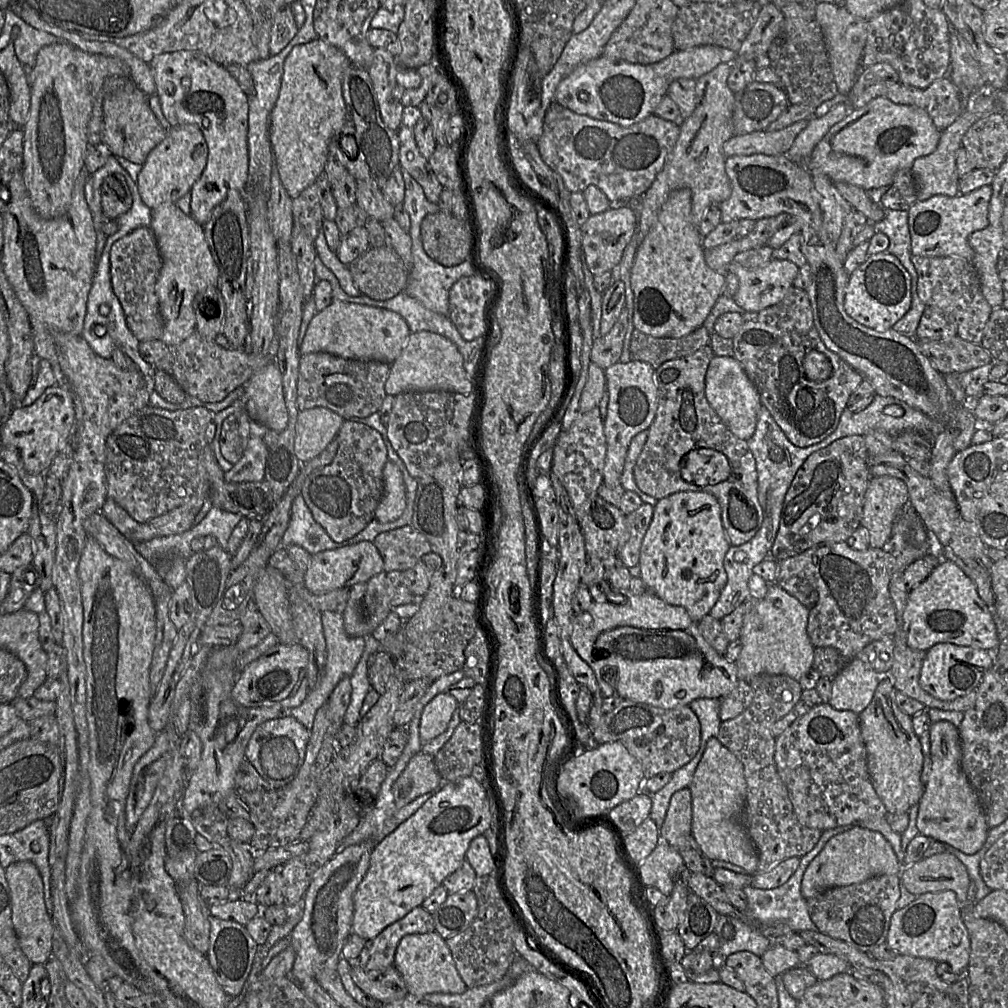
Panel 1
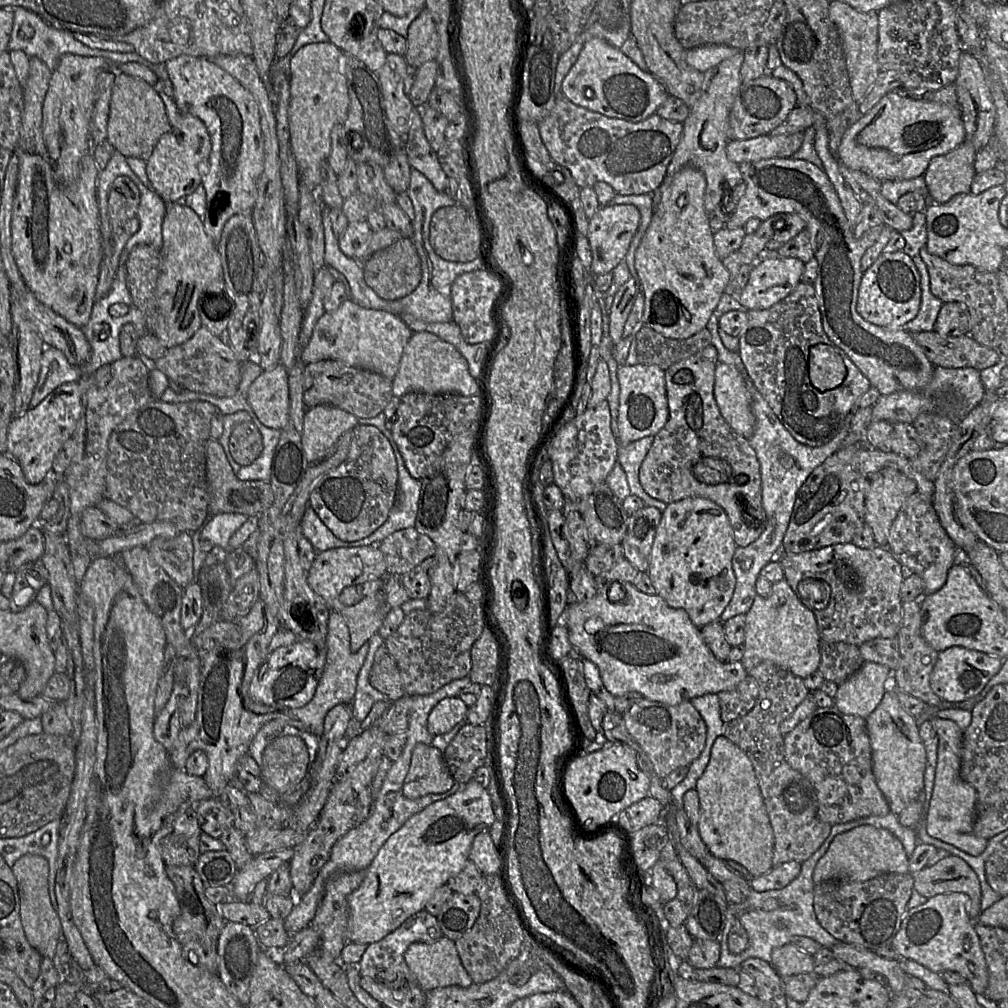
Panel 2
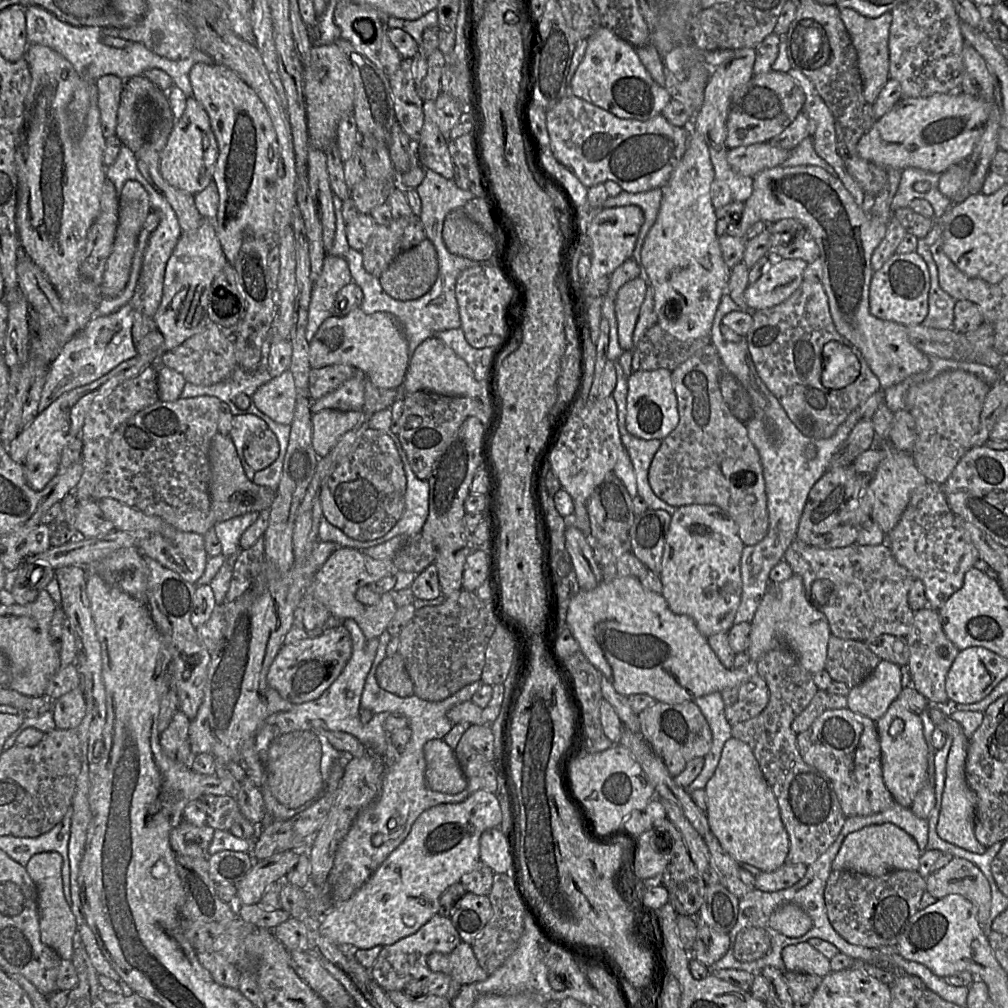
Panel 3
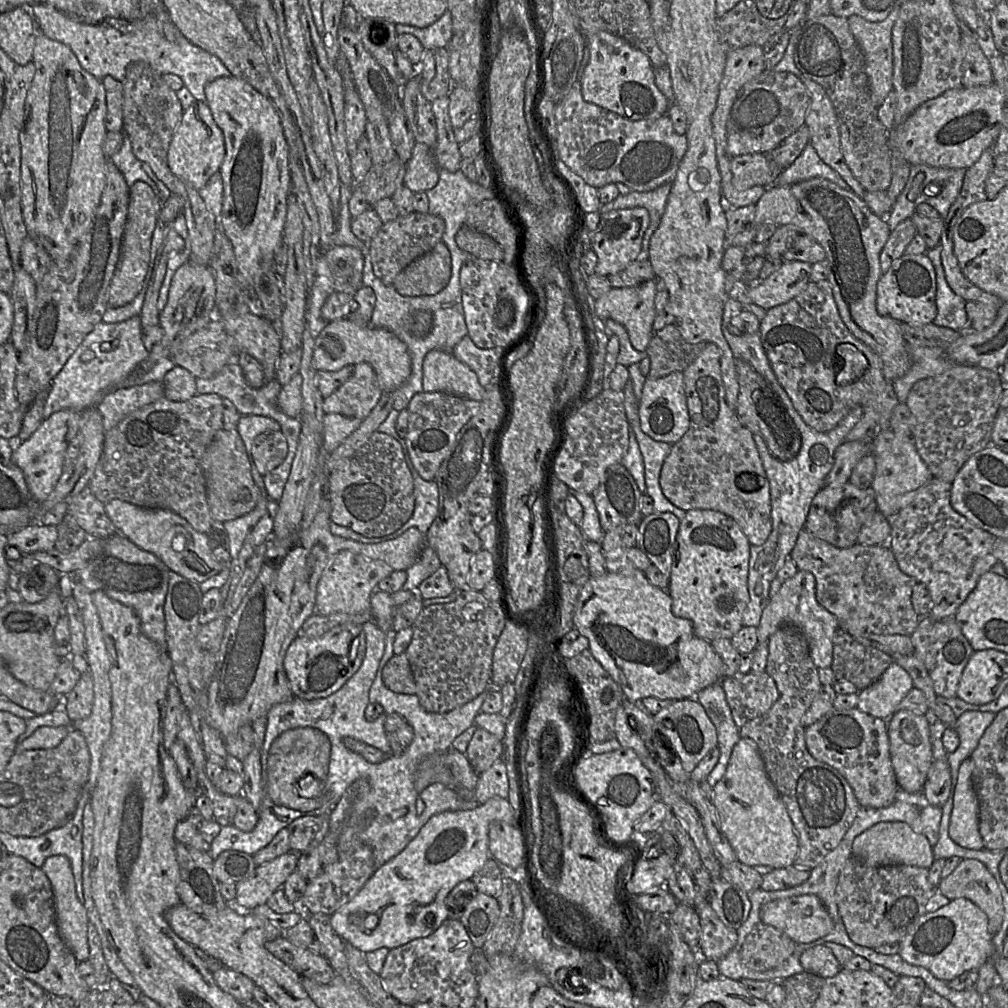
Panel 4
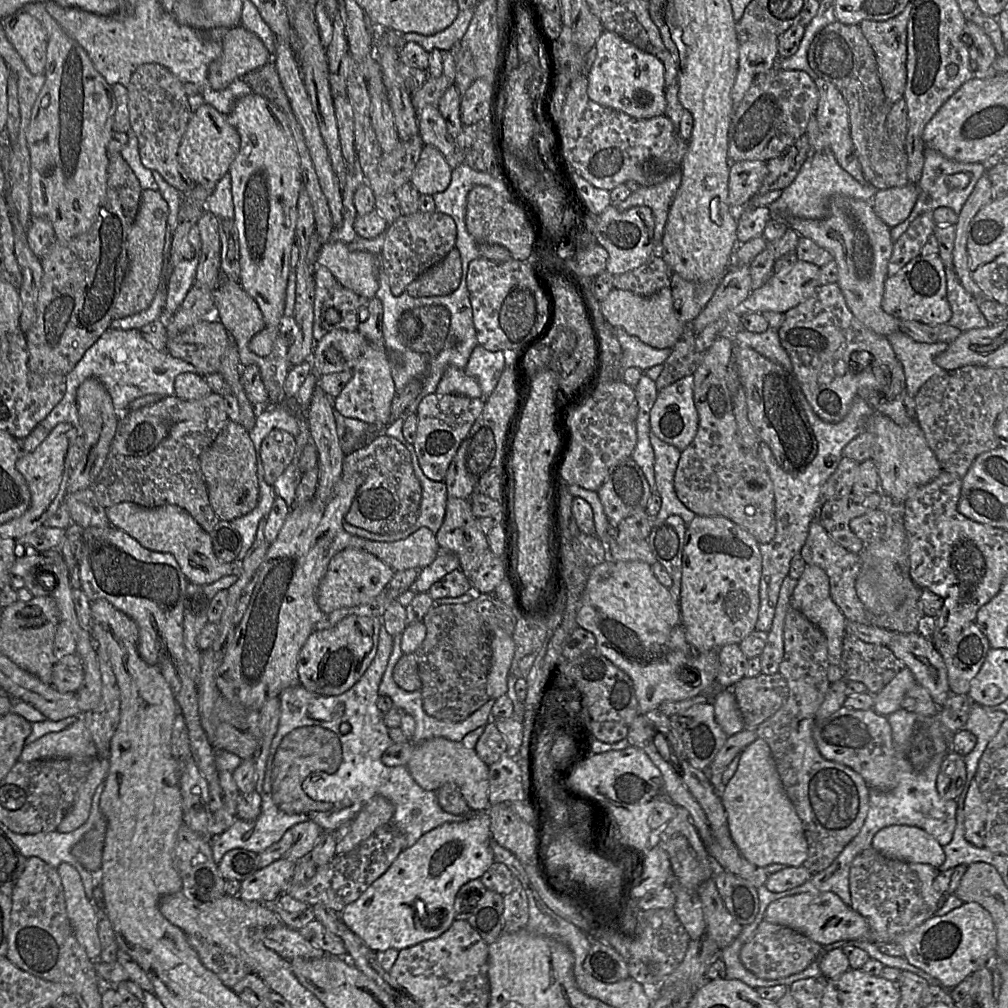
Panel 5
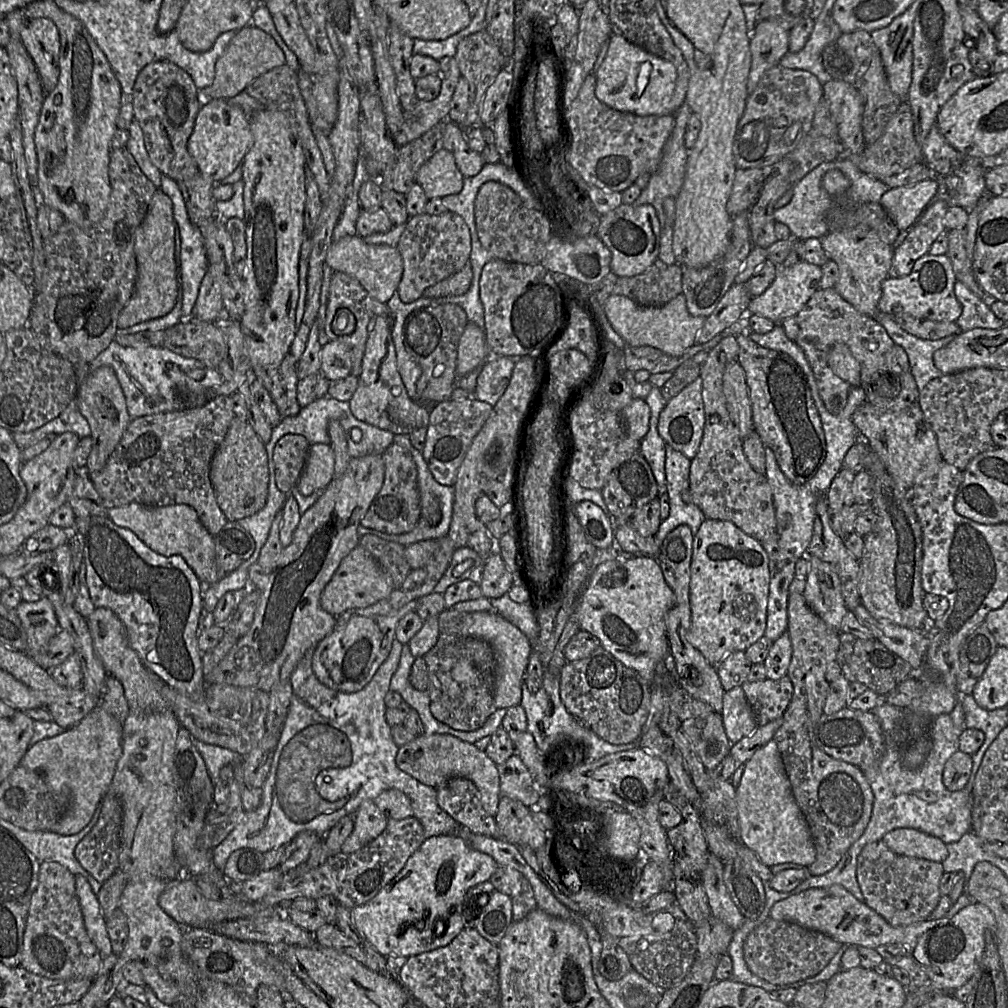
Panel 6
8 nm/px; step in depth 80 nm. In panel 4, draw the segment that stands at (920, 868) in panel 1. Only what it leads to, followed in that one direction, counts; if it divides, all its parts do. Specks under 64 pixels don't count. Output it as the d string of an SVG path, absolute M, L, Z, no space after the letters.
M962 859L936 890L949 900L970 900L986 914L990 933L994 935L999 931L1004 915L1002 895L995 878L982 862Z

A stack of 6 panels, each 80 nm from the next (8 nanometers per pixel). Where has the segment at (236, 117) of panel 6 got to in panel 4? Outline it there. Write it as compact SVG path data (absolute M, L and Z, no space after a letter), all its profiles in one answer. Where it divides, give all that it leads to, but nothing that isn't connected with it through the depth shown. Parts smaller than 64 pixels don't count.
M197 100L184 112L175 131L167 154L168 166L174 175L200 190L219 172L224 157L224 134L216 124L209 106Z

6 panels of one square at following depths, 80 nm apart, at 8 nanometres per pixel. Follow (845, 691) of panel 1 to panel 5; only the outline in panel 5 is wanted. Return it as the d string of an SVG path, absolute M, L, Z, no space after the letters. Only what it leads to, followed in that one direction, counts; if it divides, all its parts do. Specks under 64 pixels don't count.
M905 667L877 694L874 695L872 710L887 717L898 709L905 694L916 684L912 672Z

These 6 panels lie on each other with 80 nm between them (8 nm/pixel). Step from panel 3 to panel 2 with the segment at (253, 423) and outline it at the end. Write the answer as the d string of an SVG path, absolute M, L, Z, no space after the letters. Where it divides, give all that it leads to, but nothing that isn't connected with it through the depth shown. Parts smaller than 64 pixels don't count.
M246 411L223 416L224 431L218 441L227 456L241 466L253 463L263 450L263 438Z

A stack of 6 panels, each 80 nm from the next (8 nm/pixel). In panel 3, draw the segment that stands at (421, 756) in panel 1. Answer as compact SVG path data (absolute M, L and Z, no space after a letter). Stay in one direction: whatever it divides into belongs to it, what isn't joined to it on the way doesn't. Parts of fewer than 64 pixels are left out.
M430 740L424 745L423 751L429 789L447 794L457 794L466 789L468 779L449 745L443 740Z

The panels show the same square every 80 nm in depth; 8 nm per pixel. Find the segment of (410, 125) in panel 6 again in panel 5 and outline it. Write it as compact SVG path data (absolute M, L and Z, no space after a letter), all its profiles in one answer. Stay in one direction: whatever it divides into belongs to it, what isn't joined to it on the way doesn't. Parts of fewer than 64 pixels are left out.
M440 50L443 56L443 69L441 74L436 78L428 78L424 85L412 93L412 99L414 100L414 106L417 109L421 109L426 105L437 106L438 100L447 89L451 86L455 86L456 78L456 64L451 51Z

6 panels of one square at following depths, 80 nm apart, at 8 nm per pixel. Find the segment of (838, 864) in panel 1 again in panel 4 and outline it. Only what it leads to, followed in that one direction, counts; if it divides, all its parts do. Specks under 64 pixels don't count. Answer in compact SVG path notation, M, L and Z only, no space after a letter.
M881 822L855 837L851 847L851 859L865 866L907 865L929 868L934 861L933 846L927 838L914 832L903 822Z

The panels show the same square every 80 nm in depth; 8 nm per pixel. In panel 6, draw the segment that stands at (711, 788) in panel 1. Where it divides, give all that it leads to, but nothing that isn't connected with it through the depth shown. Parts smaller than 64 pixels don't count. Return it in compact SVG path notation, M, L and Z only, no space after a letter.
M772 740L756 751L744 764L736 787L739 840L756 853L760 861L772 867L794 863L810 866L816 858L807 822L793 796L777 744Z

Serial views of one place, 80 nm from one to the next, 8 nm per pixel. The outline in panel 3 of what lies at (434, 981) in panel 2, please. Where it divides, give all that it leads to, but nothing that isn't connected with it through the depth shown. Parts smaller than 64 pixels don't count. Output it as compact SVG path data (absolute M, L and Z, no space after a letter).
M461 942L450 954L431 953L427 965L433 972L449 975L455 983L466 985L484 980L488 974L480 967L472 946Z

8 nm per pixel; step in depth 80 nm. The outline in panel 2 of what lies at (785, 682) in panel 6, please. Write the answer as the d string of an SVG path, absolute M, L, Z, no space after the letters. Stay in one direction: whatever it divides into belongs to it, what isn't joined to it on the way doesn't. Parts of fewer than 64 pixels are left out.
M751 676L732 690L718 693L722 721L727 723L746 715L754 707L758 694L757 682Z

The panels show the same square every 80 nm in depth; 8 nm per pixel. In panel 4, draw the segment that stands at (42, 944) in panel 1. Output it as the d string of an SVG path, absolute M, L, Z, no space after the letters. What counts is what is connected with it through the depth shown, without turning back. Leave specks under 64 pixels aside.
M53 855L48 857L40 868L46 874L52 886L55 920L61 939L75 955L79 963L88 960L90 956L88 942L90 922L87 910L77 896L73 870L69 860L62 855Z

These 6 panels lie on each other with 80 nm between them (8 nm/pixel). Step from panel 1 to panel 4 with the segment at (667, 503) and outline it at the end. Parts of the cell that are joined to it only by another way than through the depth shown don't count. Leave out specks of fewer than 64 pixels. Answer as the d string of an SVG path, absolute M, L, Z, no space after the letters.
M692 509L680 520L677 549L669 576L667 592L672 599L672 612L676 617L692 622L697 637L709 642L718 638L731 639L744 625L742 615L749 603L748 572L750 547L738 524L726 514L710 509Z

